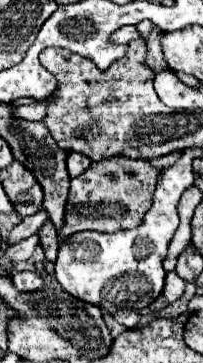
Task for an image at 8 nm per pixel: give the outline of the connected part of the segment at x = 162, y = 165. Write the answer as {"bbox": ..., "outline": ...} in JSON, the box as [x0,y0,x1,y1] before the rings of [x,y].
{"bbox":[150,151,180,171],"outline":[[[174,151],[174,153],[166,155],[166,157],[158,157],[158,159],[152,159],[152,161],[150,161],[150,165],[152,165],[154,169],[162,171],[162,169],[166,169],[166,167],[174,165],[174,161],[178,161],[178,157],[180,157],[180,153],[178,153],[178,151]]]}

